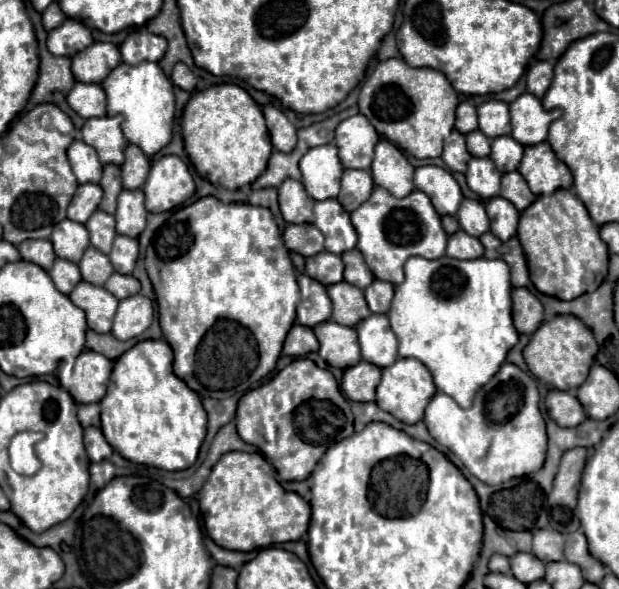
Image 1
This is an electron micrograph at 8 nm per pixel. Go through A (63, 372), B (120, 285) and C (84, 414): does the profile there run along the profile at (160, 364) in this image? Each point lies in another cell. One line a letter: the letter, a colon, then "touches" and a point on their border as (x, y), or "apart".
A: touches (109, 382)
B: apart
C: touches (99, 415)

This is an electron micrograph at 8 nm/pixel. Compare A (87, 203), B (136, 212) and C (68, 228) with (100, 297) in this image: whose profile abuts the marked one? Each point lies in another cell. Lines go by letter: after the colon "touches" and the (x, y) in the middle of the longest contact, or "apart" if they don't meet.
A: apart
B: apart
C: apart

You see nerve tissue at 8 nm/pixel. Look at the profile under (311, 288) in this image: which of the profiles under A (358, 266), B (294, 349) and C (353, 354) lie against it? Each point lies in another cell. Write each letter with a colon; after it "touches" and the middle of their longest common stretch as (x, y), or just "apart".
A: apart
B: touches (304, 325)
C: touches (321, 322)

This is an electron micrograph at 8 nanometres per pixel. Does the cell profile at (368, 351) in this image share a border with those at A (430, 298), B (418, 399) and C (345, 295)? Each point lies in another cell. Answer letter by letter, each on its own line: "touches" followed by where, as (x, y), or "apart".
A: touches (393, 333)
B: touches (390, 365)
C: touches (362, 320)

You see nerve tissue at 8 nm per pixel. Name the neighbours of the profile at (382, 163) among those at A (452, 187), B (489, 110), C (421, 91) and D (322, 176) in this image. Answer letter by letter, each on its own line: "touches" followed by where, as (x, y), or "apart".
A: touches (412, 179)
B: apart
C: touches (395, 144)
D: apart

